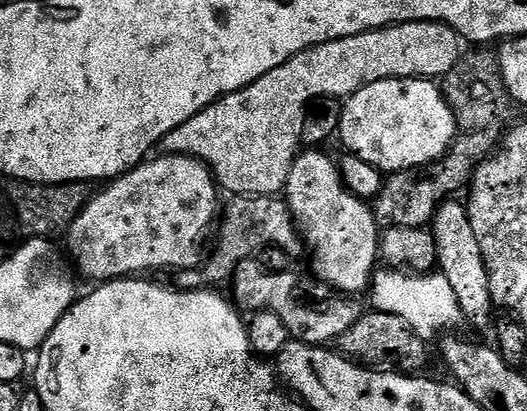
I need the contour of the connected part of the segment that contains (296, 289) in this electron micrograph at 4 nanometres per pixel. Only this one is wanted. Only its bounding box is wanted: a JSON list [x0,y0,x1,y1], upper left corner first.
[233,258,364,346]

